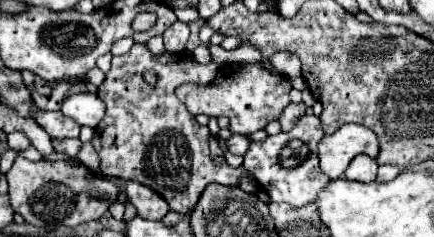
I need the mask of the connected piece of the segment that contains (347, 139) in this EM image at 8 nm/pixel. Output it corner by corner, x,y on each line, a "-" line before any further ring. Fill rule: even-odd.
346,123
334,135
322,137
318,143
318,159
320,169
330,179
338,179
348,163
358,155
366,153
370,157
378,155
378,139
374,133
362,125

